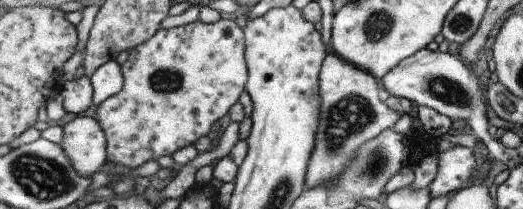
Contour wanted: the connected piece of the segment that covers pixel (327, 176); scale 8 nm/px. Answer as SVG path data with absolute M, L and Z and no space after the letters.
M328 51L321 61L318 74L318 93L320 96L320 115L304 176L305 188L337 182L338 174L349 162L353 153L366 140L378 132L392 127L402 115L389 109L377 98L379 87L377 79L370 73L354 67L349 61Z

